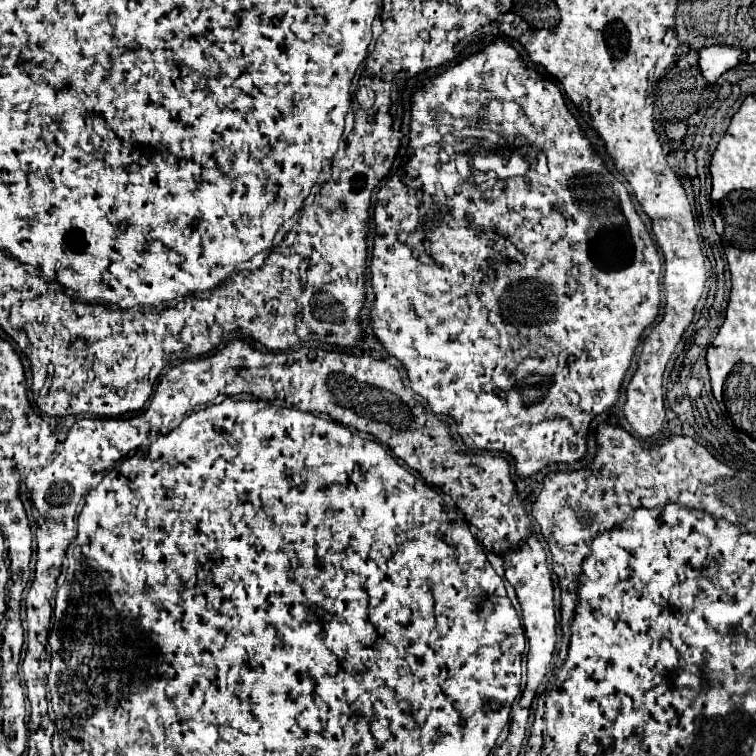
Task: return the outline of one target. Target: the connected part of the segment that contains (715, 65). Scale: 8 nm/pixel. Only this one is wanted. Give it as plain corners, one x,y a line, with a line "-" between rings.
722,45
706,47
700,51
700,61
698,61
700,73
704,75
708,85
714,85
722,73
740,63
742,55
744,51
738,51
736,47
722,47

